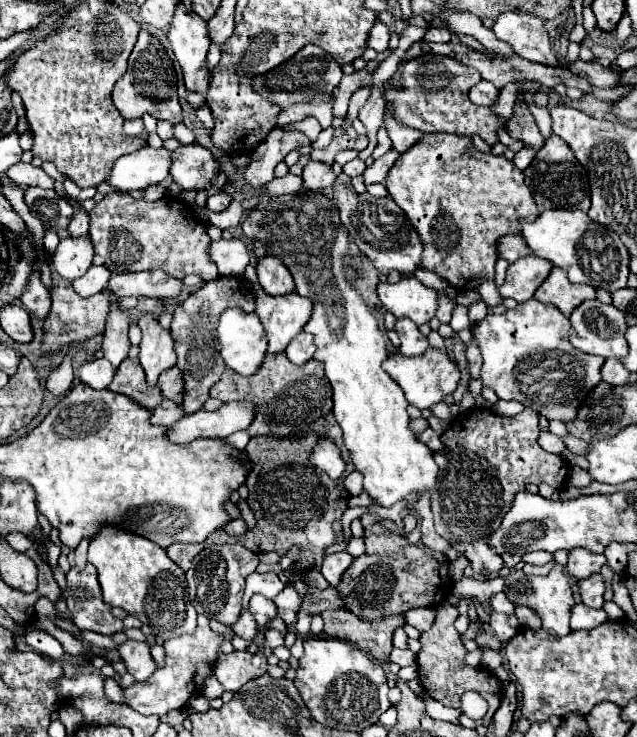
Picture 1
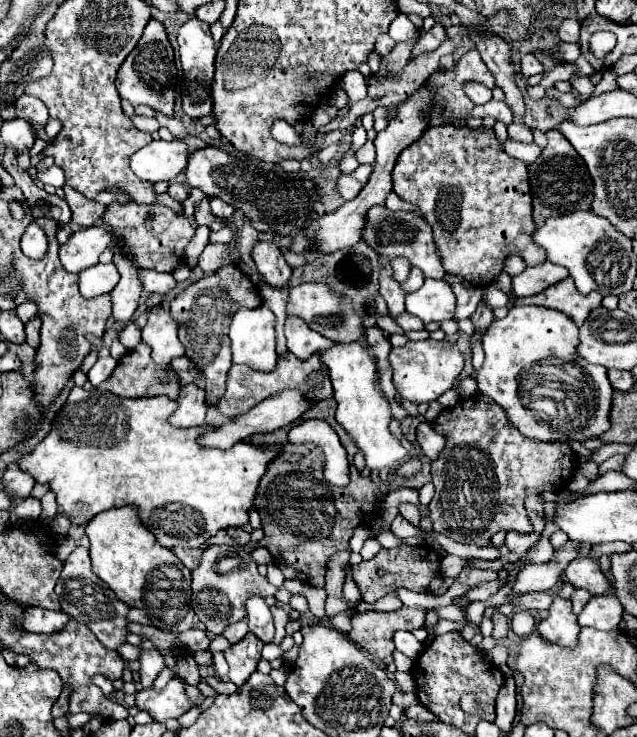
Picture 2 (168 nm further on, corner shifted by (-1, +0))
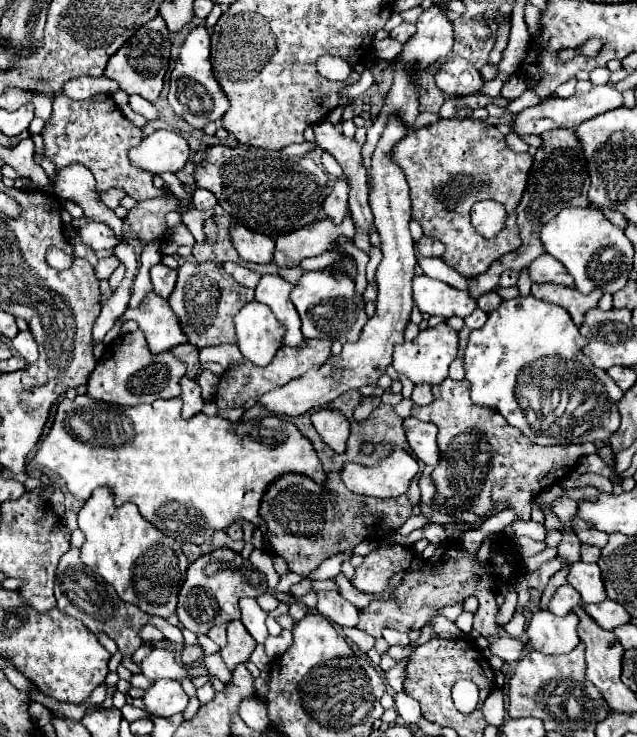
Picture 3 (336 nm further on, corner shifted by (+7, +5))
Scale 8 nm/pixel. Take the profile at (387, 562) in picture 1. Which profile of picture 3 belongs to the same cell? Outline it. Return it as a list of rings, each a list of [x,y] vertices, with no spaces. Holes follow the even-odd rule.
[[[397,545],[393,549],[377,549],[371,551],[363,563],[355,569],[353,587],[357,587],[363,593],[383,593],[389,585],[389,579],[395,573],[407,571],[409,563],[413,559],[411,549]]]

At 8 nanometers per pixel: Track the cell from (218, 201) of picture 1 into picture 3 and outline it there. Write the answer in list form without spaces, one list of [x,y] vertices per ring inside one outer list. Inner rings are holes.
[[[195,189],[195,193],[191,195],[191,199],[193,199],[195,207],[201,209],[201,211],[209,211],[209,209],[213,209],[217,205],[215,195],[211,191],[205,191],[205,189]]]

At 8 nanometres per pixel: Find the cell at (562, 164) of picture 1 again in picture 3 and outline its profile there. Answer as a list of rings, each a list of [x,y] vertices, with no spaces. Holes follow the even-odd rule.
[[[553,129],[541,135],[543,145],[537,149],[533,157],[533,167],[529,173],[529,181],[523,193],[523,199],[517,207],[517,225],[521,229],[521,241],[523,245],[519,251],[513,251],[509,255],[503,255],[499,261],[495,261],[487,273],[481,273],[479,277],[469,279],[469,293],[473,299],[479,299],[481,295],[493,291],[497,287],[497,279],[505,269],[525,269],[533,259],[545,253],[541,241],[539,241],[539,229],[553,219],[561,209],[565,207],[587,207],[587,191],[589,191],[589,173],[587,163],[581,151],[581,145],[573,133],[573,129]]]

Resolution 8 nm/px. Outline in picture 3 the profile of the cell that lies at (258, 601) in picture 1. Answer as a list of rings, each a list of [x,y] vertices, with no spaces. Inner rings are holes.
[[[249,597],[239,599],[239,607],[241,607],[241,623],[247,627],[247,631],[257,643],[263,643],[265,637],[269,635],[265,625],[267,613],[257,605],[255,599],[249,599]]]

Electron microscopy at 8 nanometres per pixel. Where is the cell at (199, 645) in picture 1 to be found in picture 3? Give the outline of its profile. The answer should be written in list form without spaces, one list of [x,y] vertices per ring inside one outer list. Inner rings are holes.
[[[159,679],[143,695],[145,709],[155,717],[171,717],[185,711],[189,697],[179,681]]]

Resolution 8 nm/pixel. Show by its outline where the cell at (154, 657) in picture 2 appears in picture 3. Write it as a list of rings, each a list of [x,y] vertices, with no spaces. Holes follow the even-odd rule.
[[[153,649],[141,663],[141,673],[153,681],[157,679],[175,679],[181,681],[187,675],[187,667],[181,667],[175,663],[173,653],[163,651],[163,649]]]

